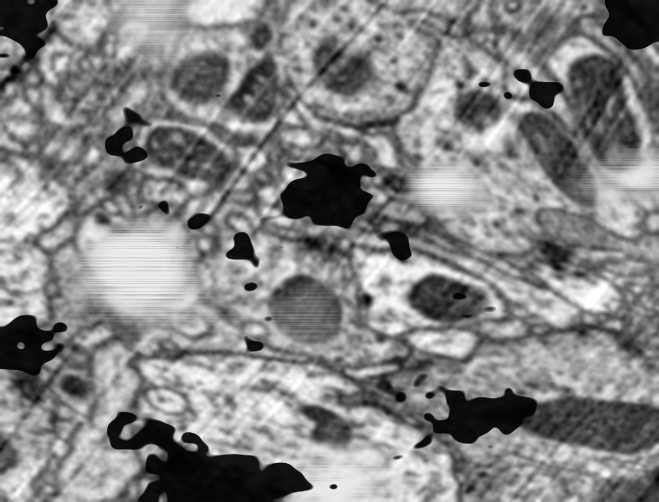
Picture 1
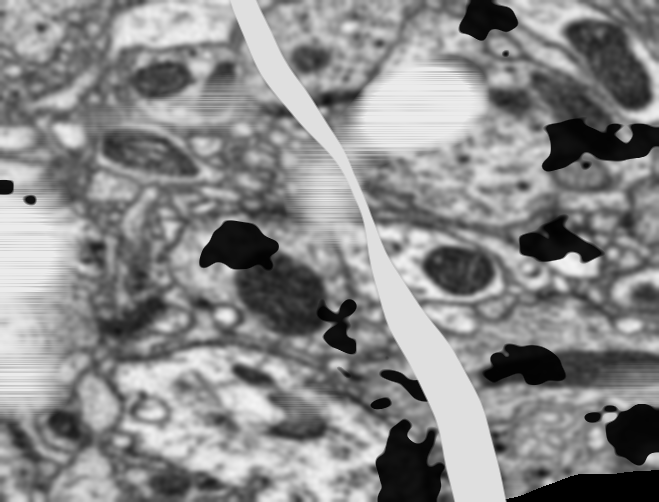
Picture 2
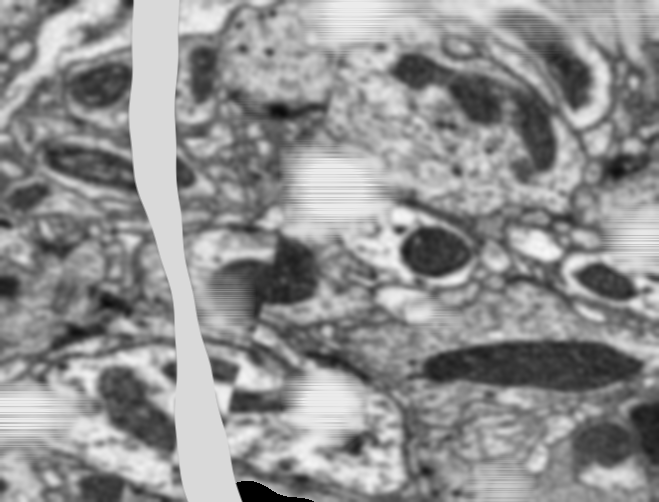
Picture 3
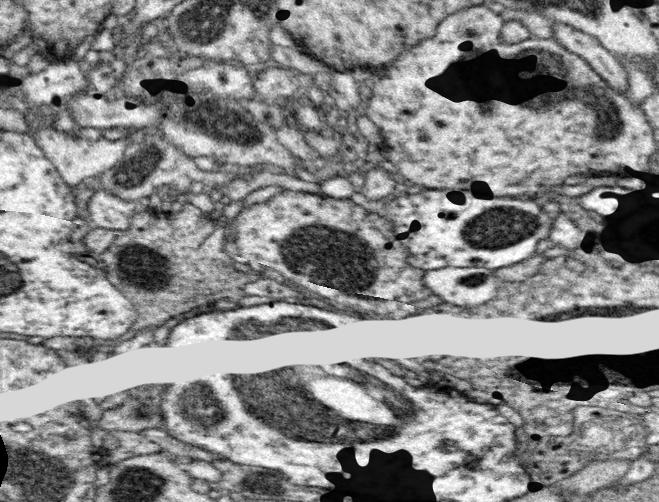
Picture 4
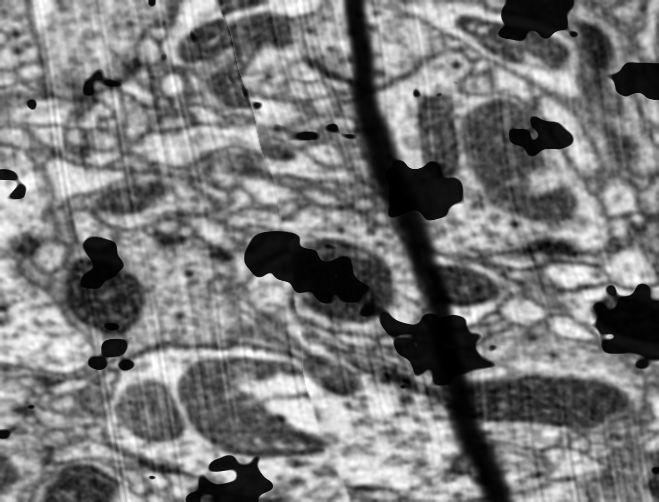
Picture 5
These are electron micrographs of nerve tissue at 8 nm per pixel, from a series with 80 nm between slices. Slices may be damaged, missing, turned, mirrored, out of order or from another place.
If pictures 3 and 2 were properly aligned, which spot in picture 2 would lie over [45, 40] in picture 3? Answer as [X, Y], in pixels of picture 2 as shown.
[115, 26]

